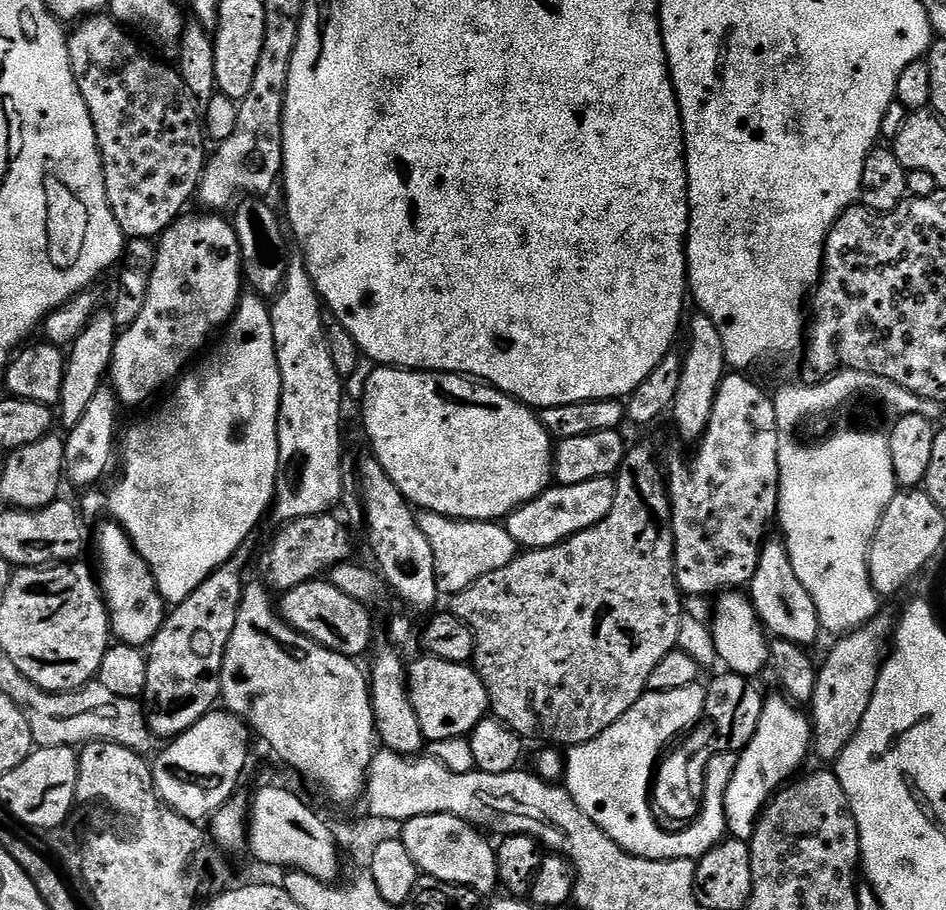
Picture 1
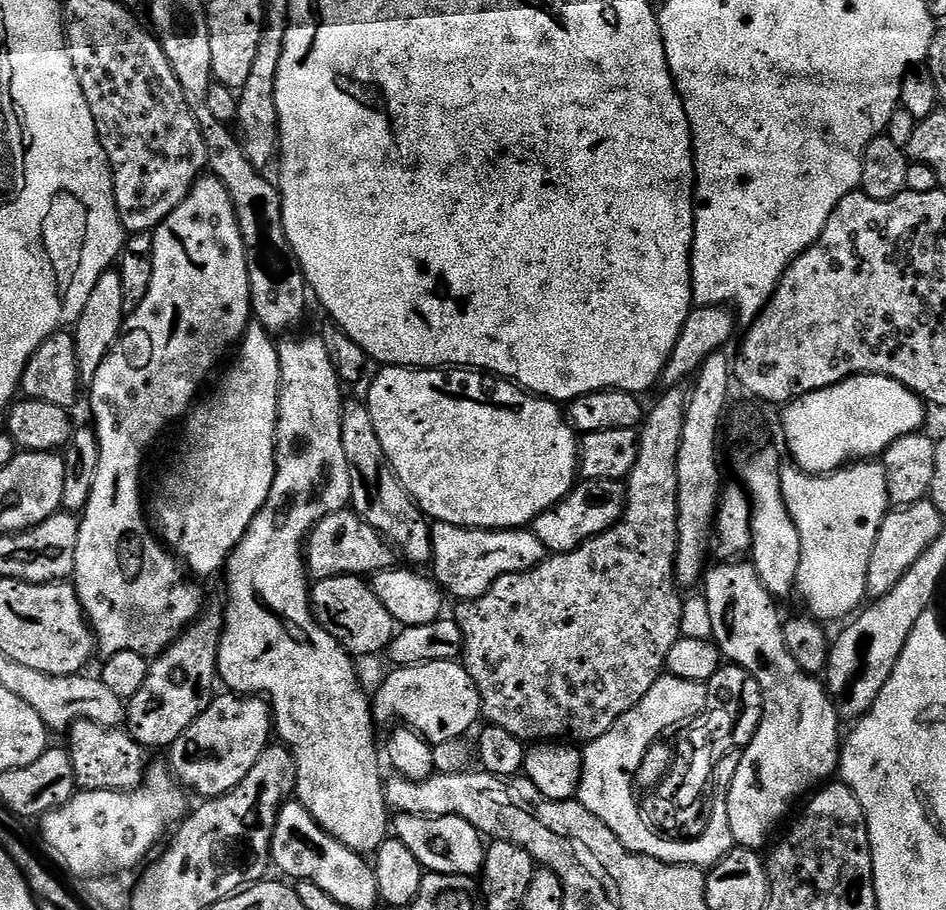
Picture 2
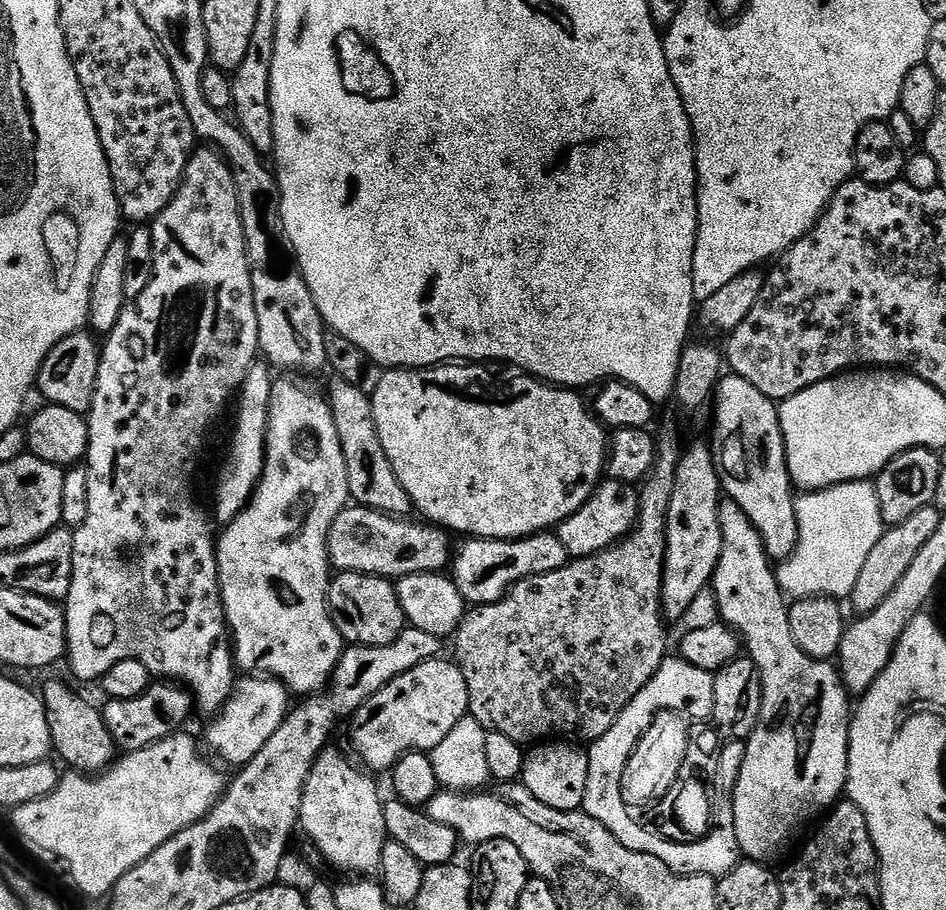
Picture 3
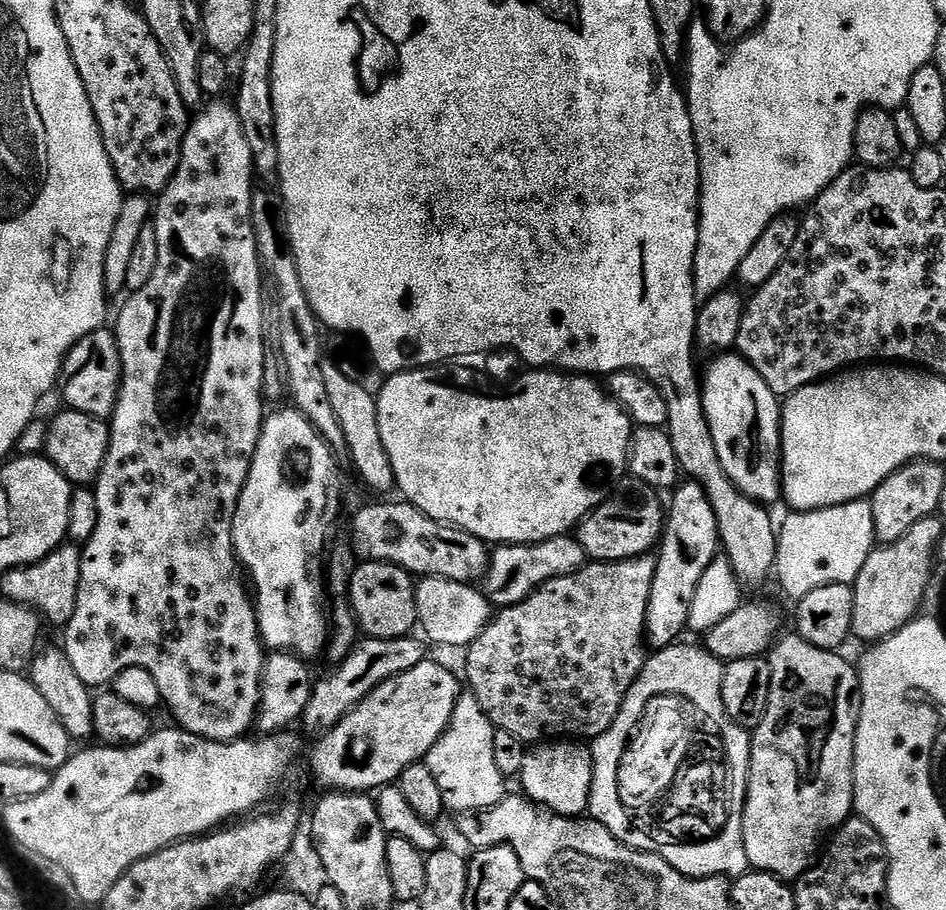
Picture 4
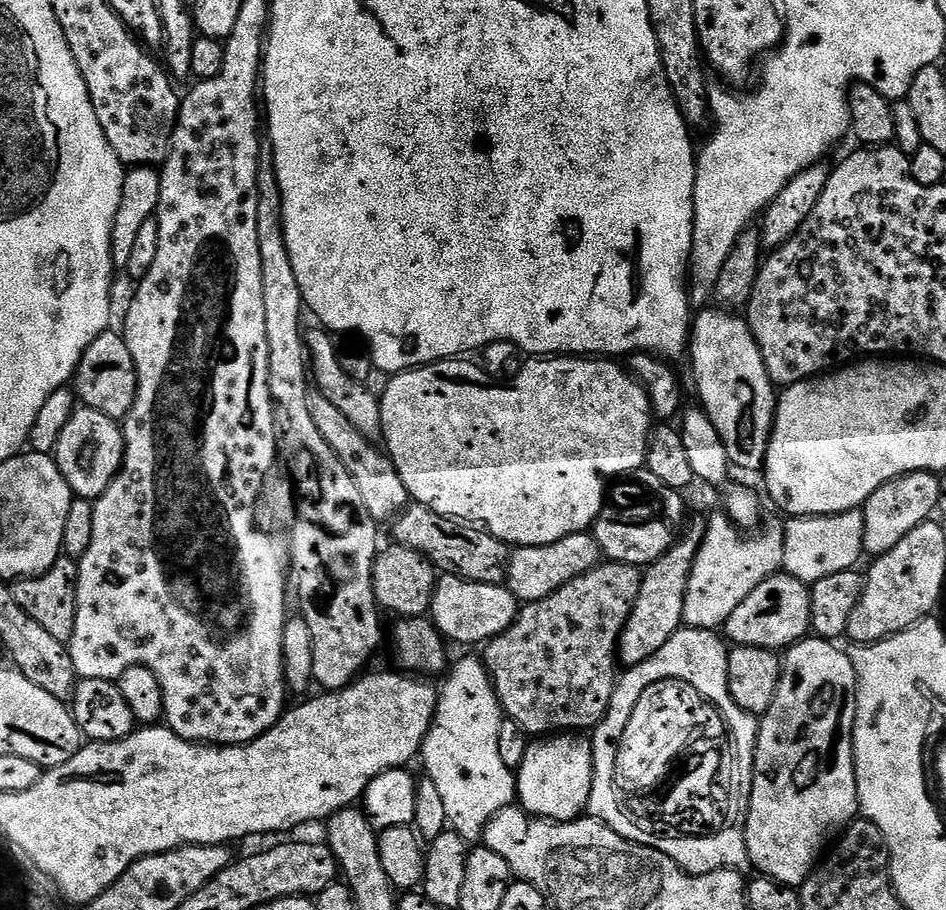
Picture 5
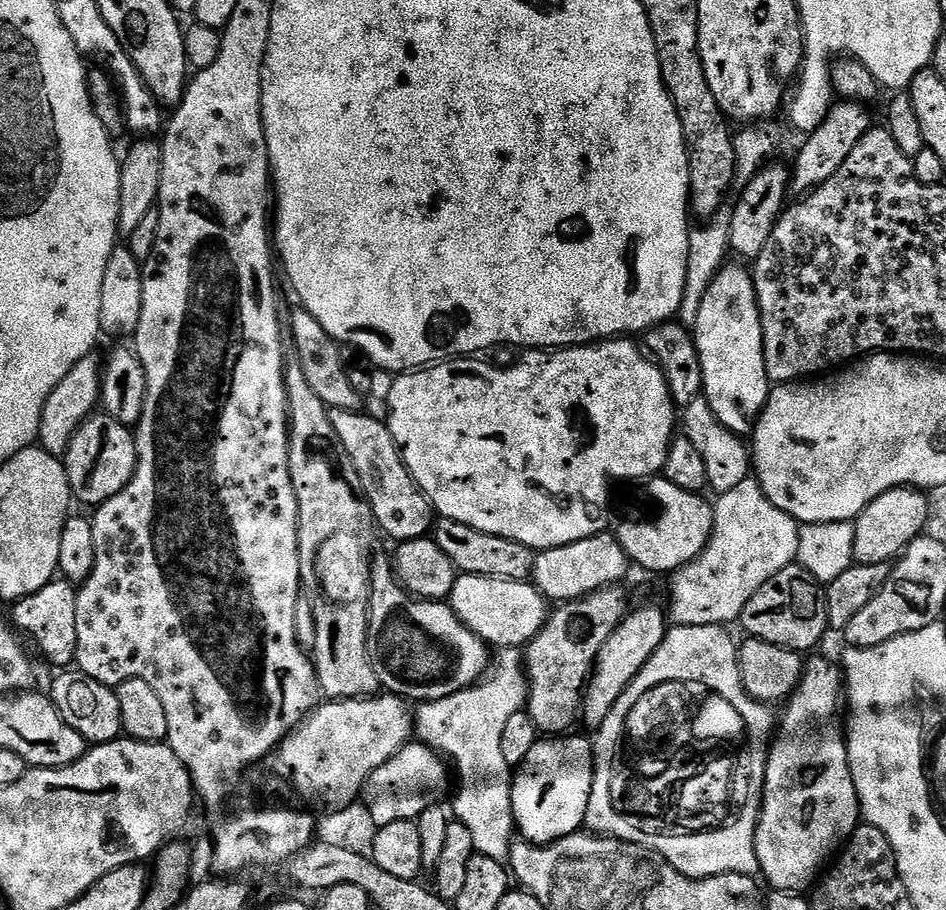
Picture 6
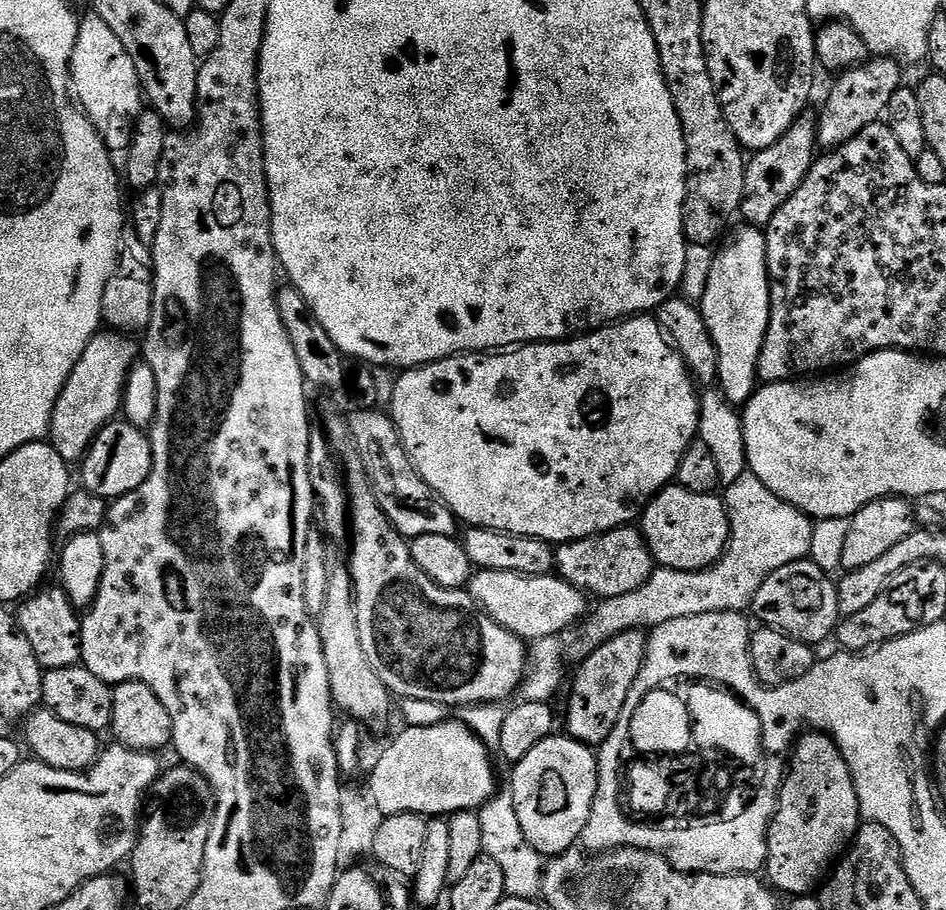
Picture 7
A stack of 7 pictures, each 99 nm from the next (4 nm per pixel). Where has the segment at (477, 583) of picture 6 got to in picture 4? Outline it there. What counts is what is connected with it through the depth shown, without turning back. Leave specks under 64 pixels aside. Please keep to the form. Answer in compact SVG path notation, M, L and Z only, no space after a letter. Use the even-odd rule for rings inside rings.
M425 576L417 583L416 609L419 627L424 627L423 635L433 645L445 644L448 648L460 650L472 644L494 615L493 605L489 604L479 587L437 576Z

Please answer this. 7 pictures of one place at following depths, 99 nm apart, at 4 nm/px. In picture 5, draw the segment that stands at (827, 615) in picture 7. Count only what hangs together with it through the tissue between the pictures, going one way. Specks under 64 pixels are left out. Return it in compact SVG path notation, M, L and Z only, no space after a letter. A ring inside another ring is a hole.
M777 574L766 578L766 582L762 582L762 586L758 586L758 590L754 590L750 598L730 614L722 629L723 635L741 648L787 650L812 632L811 597L811 587L799 576Z

